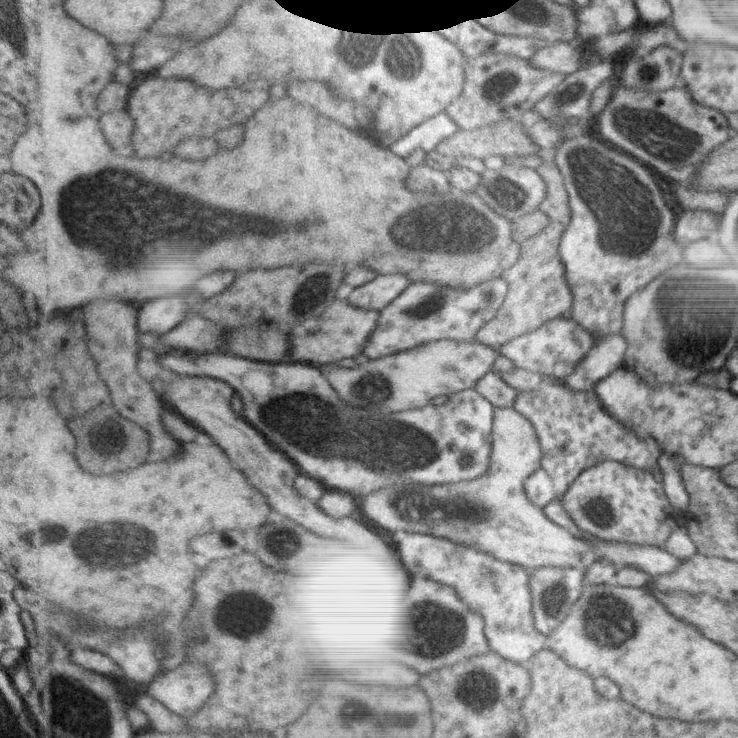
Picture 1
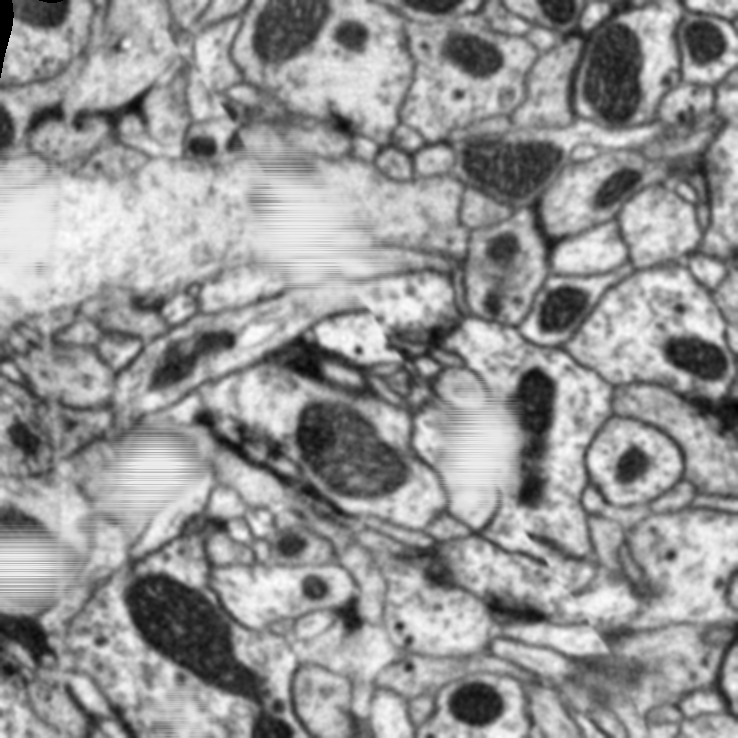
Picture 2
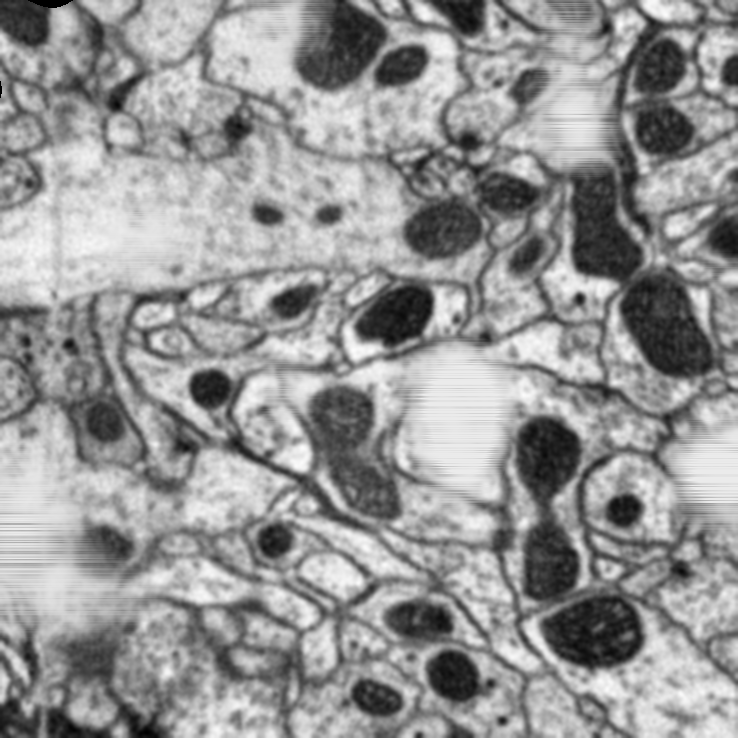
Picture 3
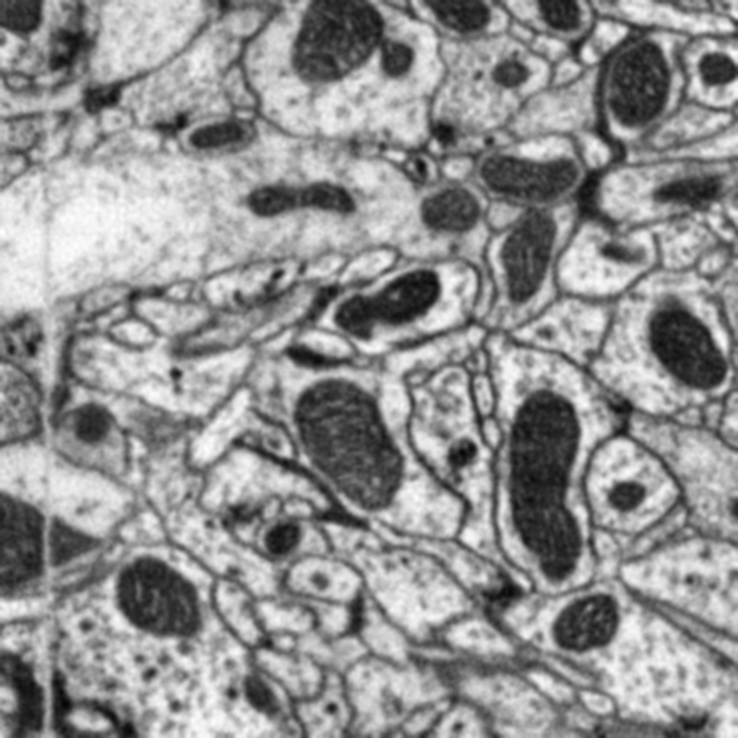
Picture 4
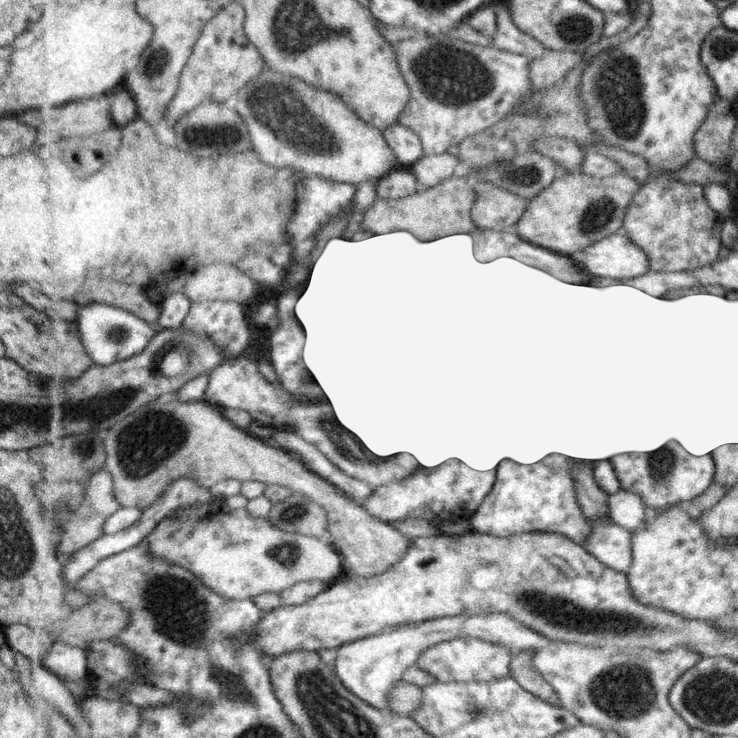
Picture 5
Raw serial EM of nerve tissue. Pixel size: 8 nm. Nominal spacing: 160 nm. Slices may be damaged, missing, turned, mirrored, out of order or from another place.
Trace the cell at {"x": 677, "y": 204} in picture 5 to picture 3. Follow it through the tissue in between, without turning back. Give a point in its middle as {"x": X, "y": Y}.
{"x": 663, "y": 69}

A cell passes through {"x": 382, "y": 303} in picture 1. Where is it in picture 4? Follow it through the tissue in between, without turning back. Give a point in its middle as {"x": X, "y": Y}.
{"x": 370, "y": 265}

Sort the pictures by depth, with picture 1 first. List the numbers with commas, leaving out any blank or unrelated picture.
1, 3, 4, 2, 5

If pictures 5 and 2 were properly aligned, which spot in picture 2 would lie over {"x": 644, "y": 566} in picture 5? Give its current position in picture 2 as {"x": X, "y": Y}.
{"x": 629, "y": 550}

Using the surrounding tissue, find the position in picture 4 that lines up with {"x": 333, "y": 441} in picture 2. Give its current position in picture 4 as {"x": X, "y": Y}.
{"x": 333, "y": 429}

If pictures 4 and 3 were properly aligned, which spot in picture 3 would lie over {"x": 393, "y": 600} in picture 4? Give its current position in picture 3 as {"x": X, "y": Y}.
{"x": 385, "y": 590}

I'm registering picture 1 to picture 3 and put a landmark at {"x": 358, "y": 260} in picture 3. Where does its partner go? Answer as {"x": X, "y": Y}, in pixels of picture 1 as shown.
{"x": 361, "y": 255}

